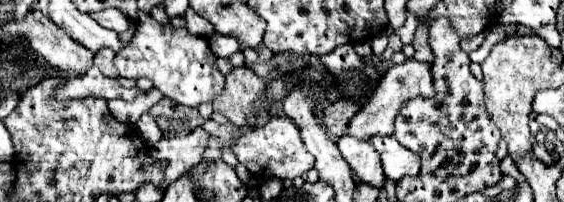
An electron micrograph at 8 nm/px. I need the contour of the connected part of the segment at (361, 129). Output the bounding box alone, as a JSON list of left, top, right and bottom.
[347,59,435,139]

